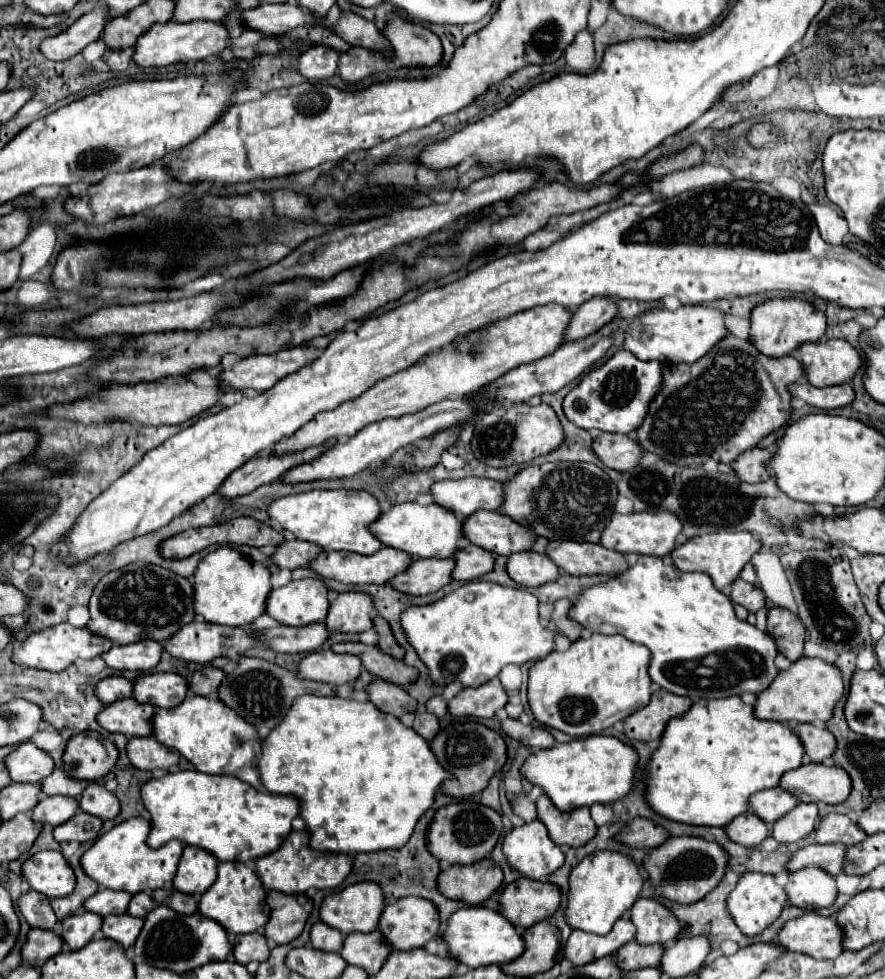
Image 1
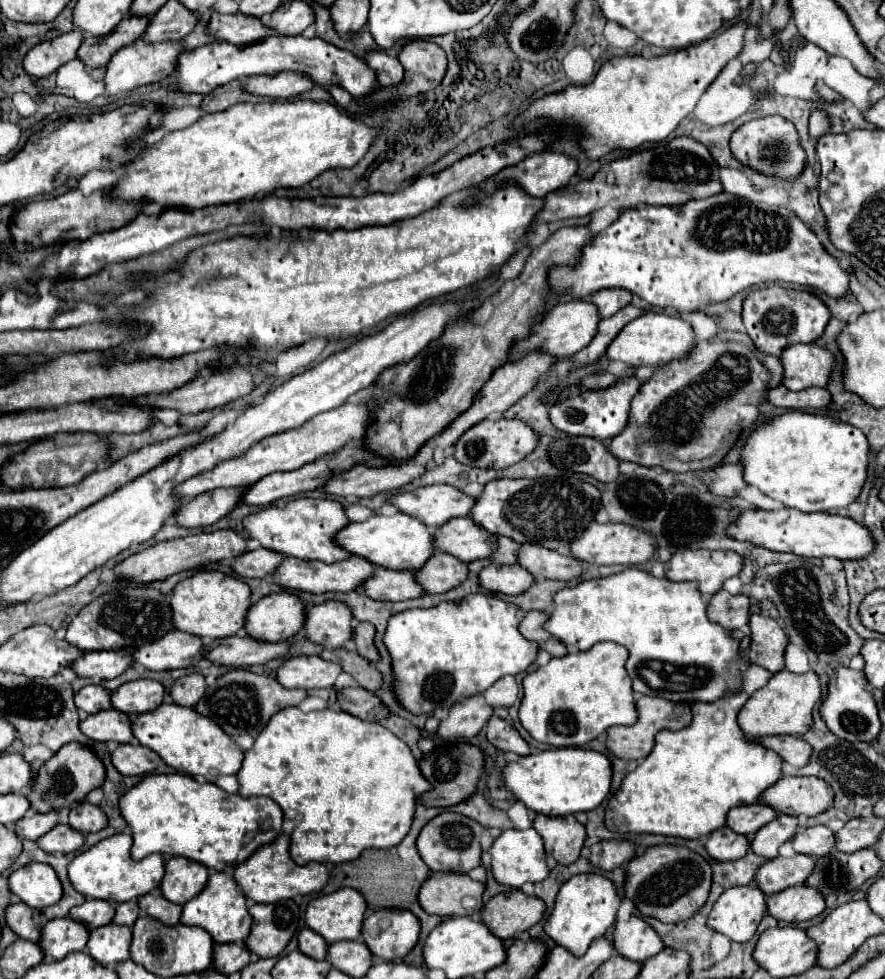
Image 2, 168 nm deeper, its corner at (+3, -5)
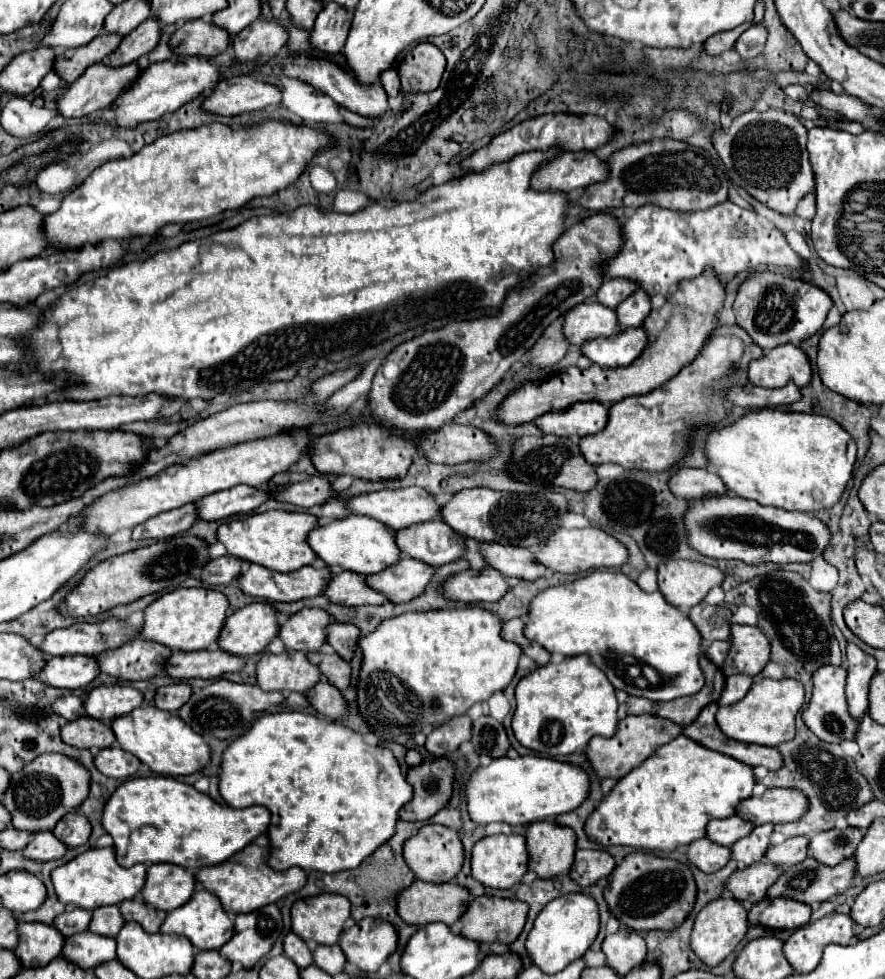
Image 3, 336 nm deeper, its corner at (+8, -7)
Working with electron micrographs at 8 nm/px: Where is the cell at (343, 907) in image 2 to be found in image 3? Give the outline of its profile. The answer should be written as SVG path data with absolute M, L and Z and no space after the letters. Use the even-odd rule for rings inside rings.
M319 894L319 896L297 900L291 906L291 930L305 942L337 944L343 932L343 924L349 918L349 908L351 908L349 900L339 894Z

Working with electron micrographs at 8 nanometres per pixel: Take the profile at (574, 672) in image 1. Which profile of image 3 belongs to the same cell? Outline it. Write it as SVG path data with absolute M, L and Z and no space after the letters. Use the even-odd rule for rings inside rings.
M571 656L559 664L539 666L519 680L515 702L511 728L517 742L547 758L583 752L593 736L611 738L617 730L615 688L587 656Z

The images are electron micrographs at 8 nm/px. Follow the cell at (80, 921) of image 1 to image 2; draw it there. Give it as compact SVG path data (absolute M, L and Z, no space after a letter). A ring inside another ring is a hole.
M54 918L44 924L42 938L38 944L46 956L62 960L70 952L84 950L86 940L88 940L88 930L84 924L70 918Z

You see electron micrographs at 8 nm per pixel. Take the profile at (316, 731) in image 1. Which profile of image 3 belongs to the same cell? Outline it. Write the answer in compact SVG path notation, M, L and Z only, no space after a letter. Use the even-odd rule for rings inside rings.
M275 712L257 718L249 732L227 746L221 760L219 794L233 808L269 808L271 822L267 836L271 852L267 864L273 870L299 866L303 870L335 874L357 868L393 836L397 812L409 802L413 788L405 782L391 750L365 744L359 732L337 722L321 722L303 712Z

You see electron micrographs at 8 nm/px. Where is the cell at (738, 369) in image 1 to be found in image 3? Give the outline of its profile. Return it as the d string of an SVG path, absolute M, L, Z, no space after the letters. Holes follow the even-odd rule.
M721 326L717 328L699 356L687 364L677 376L673 376L663 386L655 388L653 392L645 396L629 396L609 408L609 420L605 430L585 436L579 440L581 454L585 460L593 466L613 462L623 466L625 470L637 468L637 470L649 470L649 472L661 472L675 466L687 452L687 440L695 426L699 424L715 424L721 422L729 410L729 404L725 402L725 390L731 386L745 386L747 384L747 364L755 358L761 358L763 350L749 338L749 334L741 326Z

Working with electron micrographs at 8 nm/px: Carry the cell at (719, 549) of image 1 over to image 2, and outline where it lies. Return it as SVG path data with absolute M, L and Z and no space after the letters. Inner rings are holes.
M682 550L672 554L666 562L666 578L672 582L696 580L698 590L710 598L718 592L724 580L740 574L744 566L742 556L730 550Z

